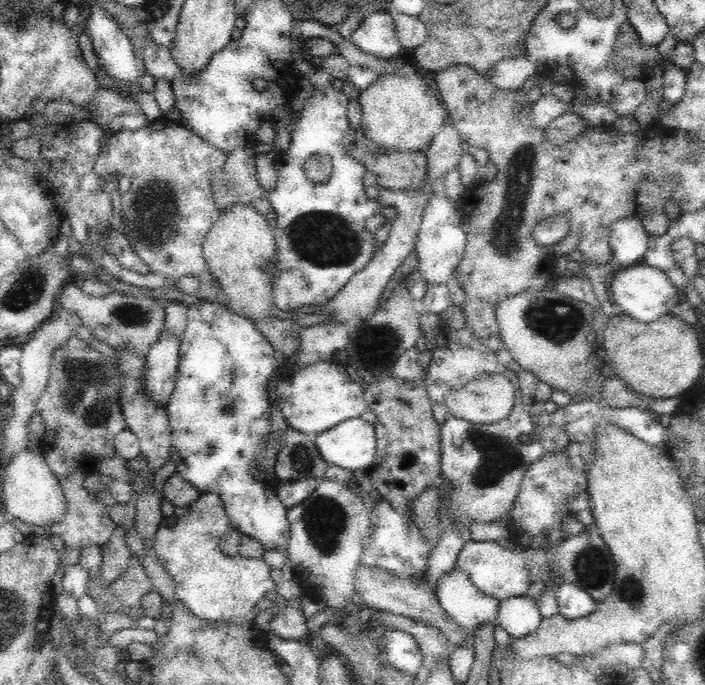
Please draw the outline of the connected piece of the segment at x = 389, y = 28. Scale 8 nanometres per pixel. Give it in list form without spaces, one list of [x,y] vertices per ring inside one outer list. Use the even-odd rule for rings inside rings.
[[[388,8],[365,16],[351,34],[350,41],[360,50],[378,58],[390,59],[403,52]]]

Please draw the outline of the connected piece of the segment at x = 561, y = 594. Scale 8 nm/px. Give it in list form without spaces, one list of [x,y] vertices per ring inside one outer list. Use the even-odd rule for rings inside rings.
[[[563,583],[555,592],[559,614],[569,620],[587,617],[594,612],[596,602],[592,596],[578,586]]]

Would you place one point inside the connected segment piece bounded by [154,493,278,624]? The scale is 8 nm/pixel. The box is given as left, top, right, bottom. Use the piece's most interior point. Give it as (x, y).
(216, 587)

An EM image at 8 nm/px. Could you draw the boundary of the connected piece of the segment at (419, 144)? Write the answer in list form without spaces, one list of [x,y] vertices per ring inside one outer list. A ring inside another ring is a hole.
[[[404,64],[392,74],[379,75],[373,84],[360,91],[363,113],[360,127],[382,150],[420,151],[430,145],[445,122],[447,112],[440,101],[424,78],[410,64]]]

